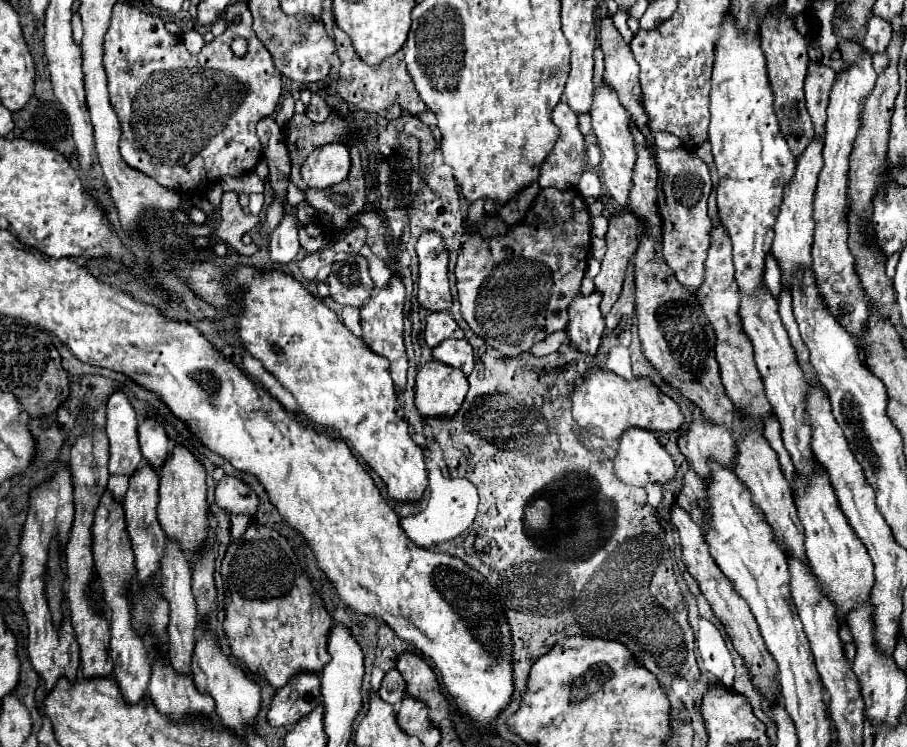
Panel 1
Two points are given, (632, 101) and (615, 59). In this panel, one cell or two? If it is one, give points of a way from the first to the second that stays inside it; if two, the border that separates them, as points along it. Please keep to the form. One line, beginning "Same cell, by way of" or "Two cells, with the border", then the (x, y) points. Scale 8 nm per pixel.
Same cell, by way of (622, 80)

